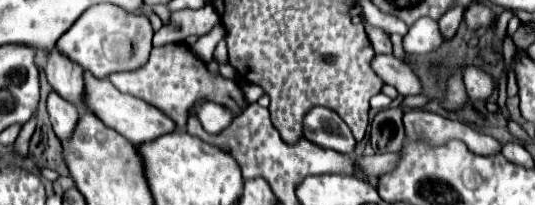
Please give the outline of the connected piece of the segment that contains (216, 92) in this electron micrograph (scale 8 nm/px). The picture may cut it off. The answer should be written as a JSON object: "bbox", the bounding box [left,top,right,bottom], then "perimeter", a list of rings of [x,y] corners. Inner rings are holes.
{"bbox":[107,43,247,131],"perimeter":[[[177,43],[153,47],[149,61],[143,67],[139,67],[135,71],[111,73],[107,79],[121,93],[129,93],[129,95],[139,97],[139,99],[147,101],[149,105],[155,105],[157,109],[161,109],[167,117],[171,117],[177,123],[177,129],[181,129],[181,131],[187,125],[187,113],[189,113],[191,105],[201,97],[205,97],[207,101],[215,101],[215,103],[225,105],[235,115],[243,113],[243,109],[247,107],[243,91],[235,81],[229,81],[221,75],[211,75],[203,61],[199,61],[187,47],[181,47]]]}

